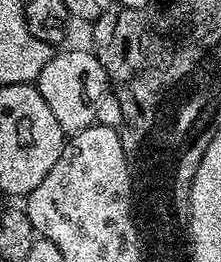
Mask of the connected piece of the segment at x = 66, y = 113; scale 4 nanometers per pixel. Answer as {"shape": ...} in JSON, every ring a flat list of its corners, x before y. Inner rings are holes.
{"shape":[[64,48,53,53,46,68,42,68,42,72,36,77,34,85,42,100,46,100,50,112,54,112,54,120,58,120,64,135,71,136,96,125,98,104,109,93,110,79,104,64,99,62,92,50]]}

